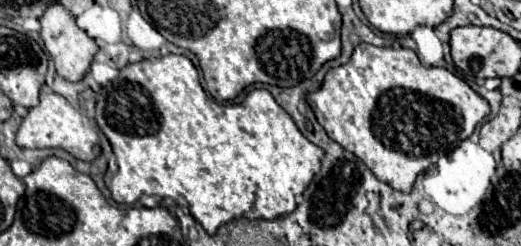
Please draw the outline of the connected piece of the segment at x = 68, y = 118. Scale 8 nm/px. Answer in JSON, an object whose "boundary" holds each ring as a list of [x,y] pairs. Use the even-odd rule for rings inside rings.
{"boundary":[[[44,92],[40,94],[40,104],[30,108],[28,116],[22,120],[16,134],[16,144],[20,148],[62,148],[78,160],[92,162],[96,158],[98,130],[92,126],[92,122],[84,114],[72,108],[66,102],[66,98],[54,92]]]}

